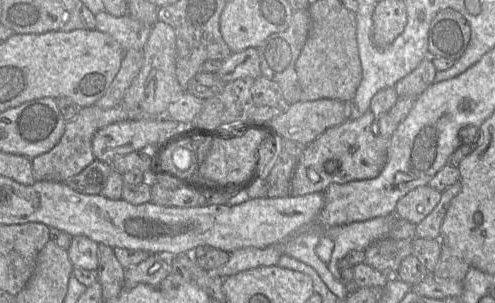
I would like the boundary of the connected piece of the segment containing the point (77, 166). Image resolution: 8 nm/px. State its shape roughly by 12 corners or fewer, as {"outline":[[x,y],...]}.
{"outline":[[84,107],[59,142],[31,159],[36,181],[64,182],[96,158],[92,138],[124,120],[165,114]]}

